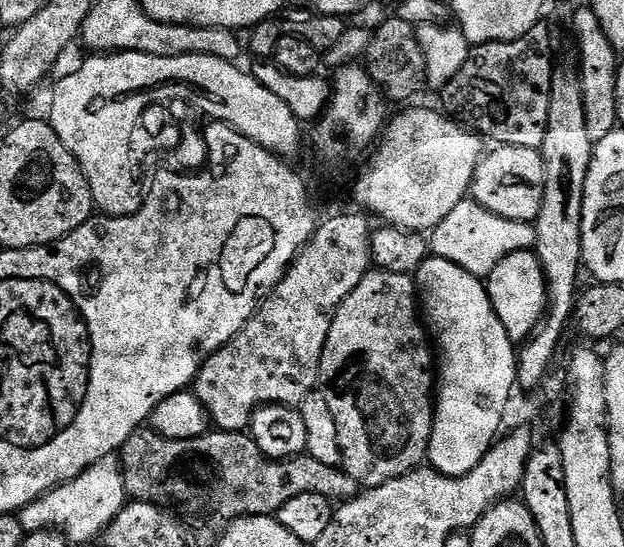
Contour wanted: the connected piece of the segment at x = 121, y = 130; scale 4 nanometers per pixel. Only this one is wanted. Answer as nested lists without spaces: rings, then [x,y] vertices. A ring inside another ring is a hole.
[[[124,50],[121,52],[102,52],[97,56],[90,56],[90,59],[83,64],[79,70],[71,72],[67,78],[58,82],[54,90],[54,99],[50,102],[50,115],[48,121],[50,127],[60,136],[64,148],[72,152],[72,156],[80,164],[84,176],[90,185],[90,191],[94,197],[94,205],[103,215],[111,218],[123,218],[129,214],[135,214],[142,206],[144,197],[143,191],[138,191],[138,182],[134,179],[134,166],[130,163],[130,145],[136,139],[140,112],[144,108],[155,105],[154,93],[162,90],[165,96],[174,94],[187,94],[189,98],[198,98],[206,102],[208,110],[214,110],[218,118],[230,118],[234,126],[242,126],[246,130],[246,138],[256,144],[260,144],[271,154],[279,156],[290,156],[298,150],[302,142],[303,123],[280,100],[280,96],[268,92],[264,84],[254,79],[253,73],[241,70],[241,65],[233,62],[225,62],[222,58],[208,56],[207,54],[185,54],[184,56],[152,56]]]

